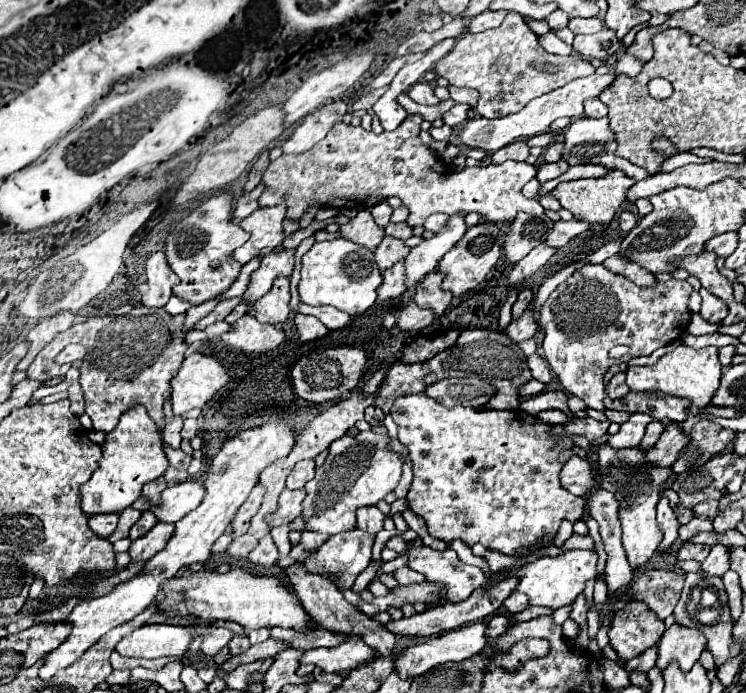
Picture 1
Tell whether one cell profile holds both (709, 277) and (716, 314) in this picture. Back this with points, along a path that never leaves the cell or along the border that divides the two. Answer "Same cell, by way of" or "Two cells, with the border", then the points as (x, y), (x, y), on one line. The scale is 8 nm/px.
Two cells, with the border (701, 287), (704, 287), (706, 290), (709, 290), (712, 294), (714, 294), (714, 296), (721, 298), (727, 305), (729, 305)

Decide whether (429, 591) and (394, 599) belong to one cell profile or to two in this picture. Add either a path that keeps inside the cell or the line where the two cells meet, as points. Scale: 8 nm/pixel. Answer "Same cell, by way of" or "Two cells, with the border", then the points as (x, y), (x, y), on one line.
Same cell, by way of (411, 592)

